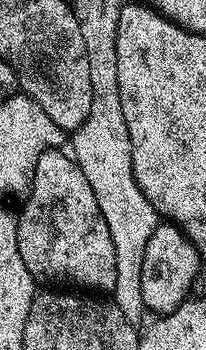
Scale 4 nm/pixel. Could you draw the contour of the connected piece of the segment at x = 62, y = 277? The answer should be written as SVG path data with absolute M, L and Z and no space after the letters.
M67 150L44 151L38 157L27 196L18 211L16 236L18 253L22 253L22 261L33 279L53 279L56 285L73 283L76 289L97 287L100 293L115 292L118 269L110 229L106 229L90 181L86 181Z

